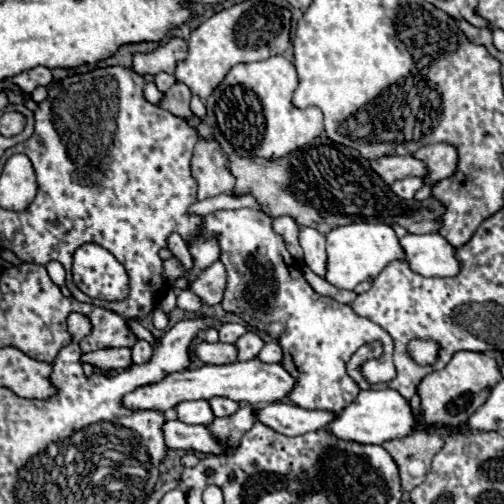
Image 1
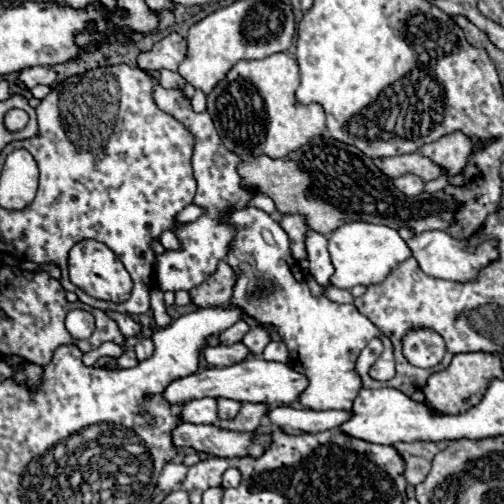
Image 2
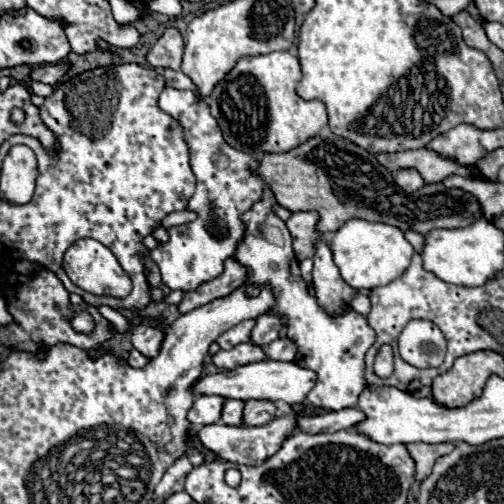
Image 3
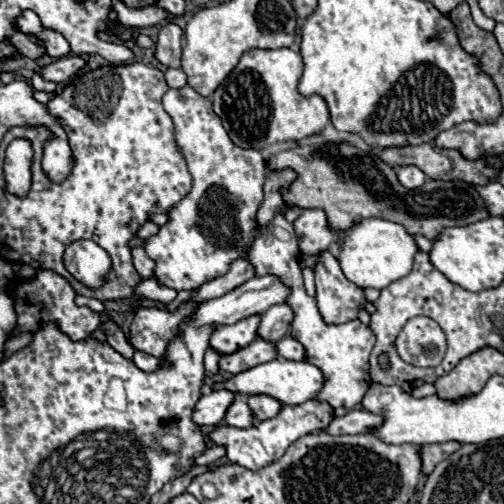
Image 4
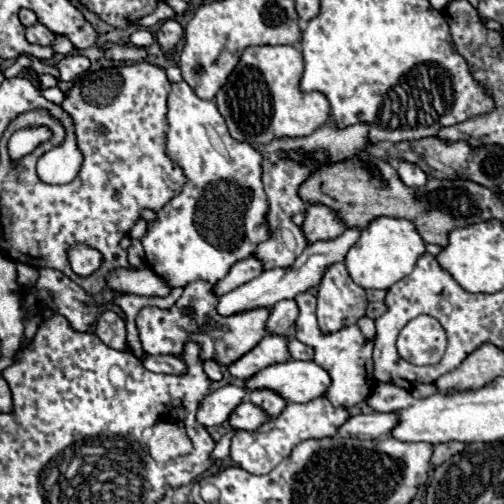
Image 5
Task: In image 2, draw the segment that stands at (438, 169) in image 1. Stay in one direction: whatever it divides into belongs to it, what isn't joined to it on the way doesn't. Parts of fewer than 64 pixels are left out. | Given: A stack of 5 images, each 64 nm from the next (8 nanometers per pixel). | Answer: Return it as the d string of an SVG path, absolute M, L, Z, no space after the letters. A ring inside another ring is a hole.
M454 132L452 136L442 136L432 144L424 144L424 148L420 148L420 154L438 164L444 174L456 176L468 162L470 148L470 140L462 132Z

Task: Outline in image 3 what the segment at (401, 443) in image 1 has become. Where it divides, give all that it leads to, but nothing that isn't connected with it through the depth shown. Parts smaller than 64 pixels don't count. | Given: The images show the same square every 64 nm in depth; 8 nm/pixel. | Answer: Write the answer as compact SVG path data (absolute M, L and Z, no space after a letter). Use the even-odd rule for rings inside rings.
M408 444L406 448L408 448L408 452L414 460L414 468L416 468L414 480L422 482L432 472L436 458L452 452L454 444Z

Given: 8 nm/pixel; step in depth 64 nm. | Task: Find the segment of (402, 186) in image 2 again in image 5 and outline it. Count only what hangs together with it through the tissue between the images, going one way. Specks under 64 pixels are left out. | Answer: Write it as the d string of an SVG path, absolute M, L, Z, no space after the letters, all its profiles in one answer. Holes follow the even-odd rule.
M398 162L398 176L410 188L420 188L428 182L428 176L416 164L408 164L408 162Z

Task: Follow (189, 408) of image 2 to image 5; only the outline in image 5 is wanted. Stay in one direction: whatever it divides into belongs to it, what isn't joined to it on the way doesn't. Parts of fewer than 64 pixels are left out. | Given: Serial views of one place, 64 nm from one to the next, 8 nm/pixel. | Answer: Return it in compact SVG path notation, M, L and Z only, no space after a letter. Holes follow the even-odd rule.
M226 384L222 388L218 388L216 392L208 394L196 412L196 420L202 426L218 426L222 422L228 420L232 408L236 408L236 404L240 404L246 396L246 390L236 386L236 384Z

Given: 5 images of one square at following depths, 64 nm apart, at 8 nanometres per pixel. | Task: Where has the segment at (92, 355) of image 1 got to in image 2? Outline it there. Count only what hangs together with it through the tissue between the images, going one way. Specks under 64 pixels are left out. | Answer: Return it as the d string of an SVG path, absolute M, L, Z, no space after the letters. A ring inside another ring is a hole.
M126 348L126 350L116 358L116 364L118 364L120 368L132 368L132 366L136 366L138 360L136 360L136 354L132 352L132 348Z

